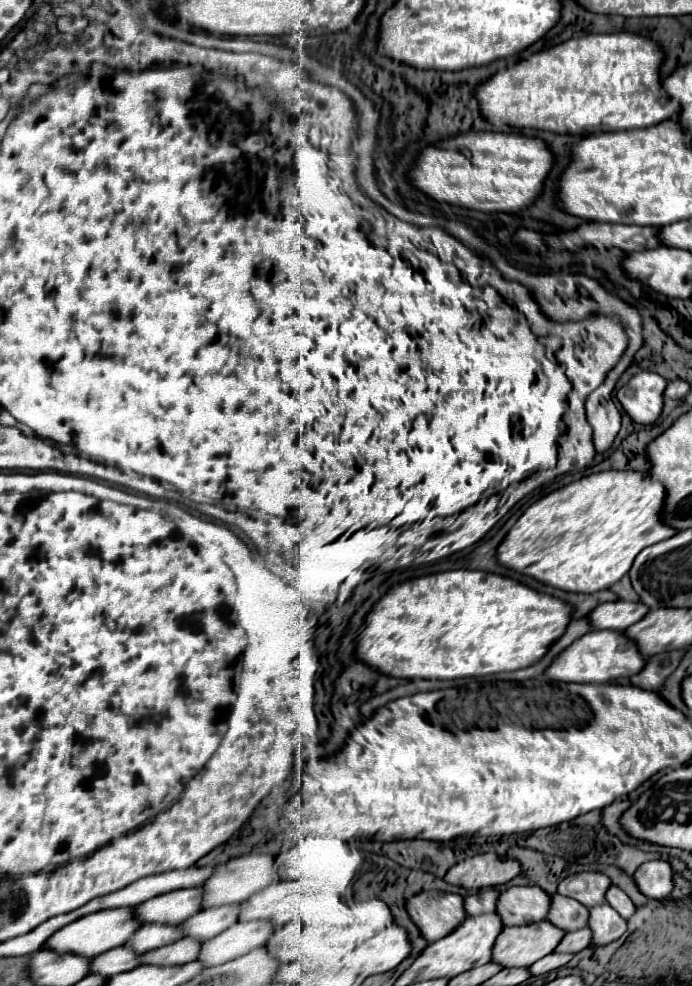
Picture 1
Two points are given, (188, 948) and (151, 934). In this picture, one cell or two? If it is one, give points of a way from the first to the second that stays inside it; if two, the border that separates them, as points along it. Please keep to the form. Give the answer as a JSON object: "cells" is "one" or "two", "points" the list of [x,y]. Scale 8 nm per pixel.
{"cells":"two","points":[[140,955],[147,953],[148,951],[153,951],[154,949],[159,949],[160,947],[175,943],[176,941],[183,939],[183,937]]}

